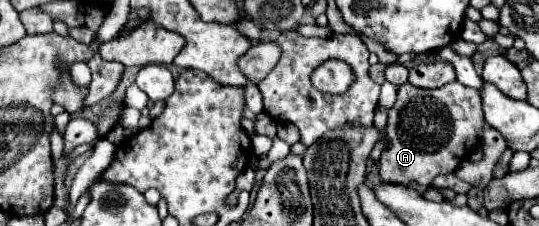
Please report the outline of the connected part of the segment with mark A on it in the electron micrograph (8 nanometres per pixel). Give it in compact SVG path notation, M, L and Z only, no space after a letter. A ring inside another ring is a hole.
M458 81L440 89L418 89L410 83L398 87L398 99L388 109L386 145L380 155L382 183L410 185L418 183L428 187L436 175L454 173L468 149L476 149L482 135L482 99L476 89Z

